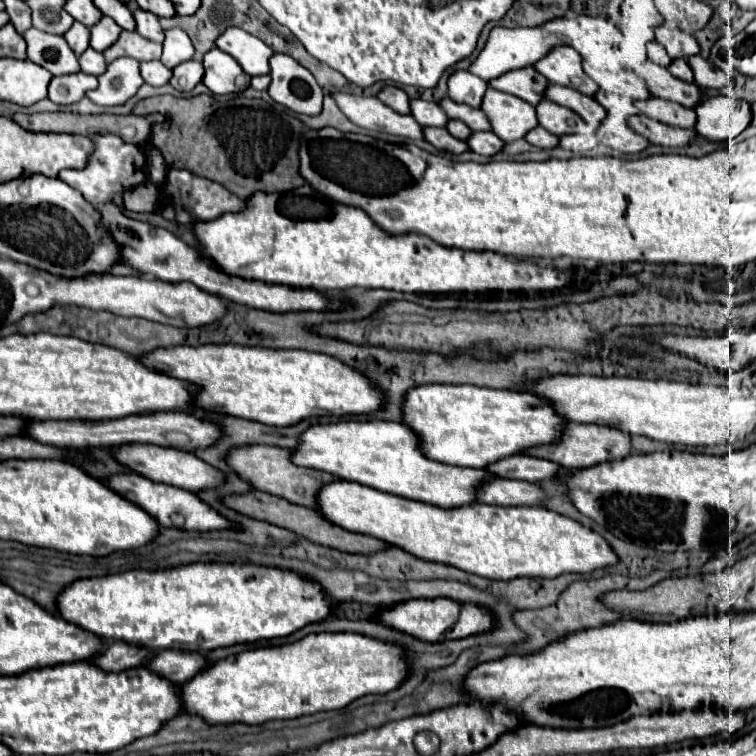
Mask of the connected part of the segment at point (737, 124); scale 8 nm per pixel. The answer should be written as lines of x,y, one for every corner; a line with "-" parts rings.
725,95
703,101
695,113
695,131
711,141
730,142
751,123
751,105

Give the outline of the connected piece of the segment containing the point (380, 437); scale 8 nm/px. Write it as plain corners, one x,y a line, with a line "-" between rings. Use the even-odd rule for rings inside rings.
341,421
329,425
311,425
301,435
291,461
299,467
311,467
327,473
339,471
333,475
437,507
461,507
473,503
475,483
483,483
483,479
493,477
485,469
475,471
431,463
431,459
425,459
425,455
419,451
415,435
411,435
411,431
403,427
403,423
393,421

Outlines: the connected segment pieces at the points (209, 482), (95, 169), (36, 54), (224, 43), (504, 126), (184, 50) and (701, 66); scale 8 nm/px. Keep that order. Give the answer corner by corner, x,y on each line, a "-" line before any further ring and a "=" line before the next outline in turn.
125,443
125,445
113,447
111,455
119,465
123,465
151,481
167,483
167,485
181,487
187,491
201,491
205,487
217,487
223,483
223,473
219,469
197,459
193,453
187,453
181,449
167,449
167,447
159,447
159,445
147,445
147,443
=
95,135
93,139
97,151
95,155
91,155
91,163
87,163
83,171
61,171
59,179
77,189
95,207
101,207
105,203
115,203
123,207
123,193
141,185
147,179
147,159
139,147
125,143
117,135
=
35,27
25,31
23,37
27,41
29,61
45,67
53,75
69,75
80,71
77,55
71,51
63,37
43,33
=
229,27
217,41
215,45
229,53
247,75
267,75
269,73
269,57
273,55
271,47
267,47
259,37
239,29
239,27
=
493,87
487,89
481,109
491,119
495,135
499,135
505,143
525,137
527,131
539,125
533,105
529,105
527,101
521,101
515,95
501,93
=
167,29
165,31
165,41
163,41
163,65
167,65
169,69
177,67
183,61
189,61
193,57
195,49
191,39
187,37
187,33
183,29
=
695,55
691,59
687,59
687,63
691,63
691,69
695,73
695,83
699,87
717,87
721,89
723,87
723,79
719,75
719,71
715,71
701,55

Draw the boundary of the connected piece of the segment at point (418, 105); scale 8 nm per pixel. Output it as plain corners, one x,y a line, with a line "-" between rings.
413,99
411,101
411,115
423,127
445,127
447,121
449,121
447,113
437,103
423,101
423,99

